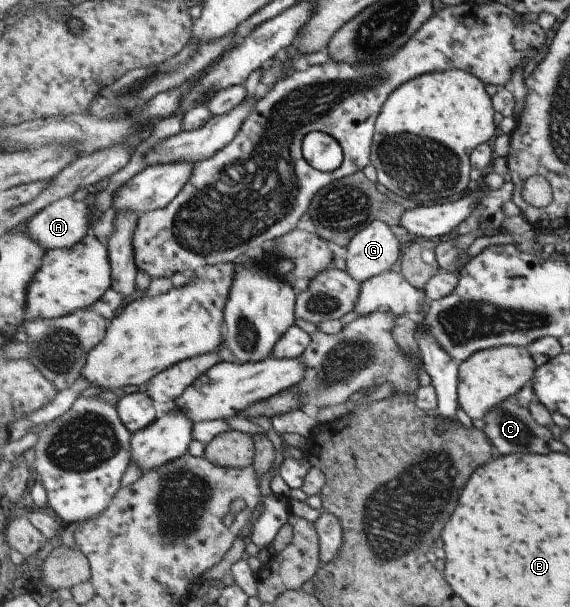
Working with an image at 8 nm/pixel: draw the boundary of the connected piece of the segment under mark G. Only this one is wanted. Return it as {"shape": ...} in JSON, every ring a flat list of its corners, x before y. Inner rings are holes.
{"shape":[[373,221,365,227,359,234,356,234,351,242,347,244,344,253,345,271,349,272,349,276,354,277,362,284,367,280,374,278,383,272,389,272,393,268,393,264,397,262,399,254,401,254,401,237,395,236,393,230,387,224,379,221]]}

